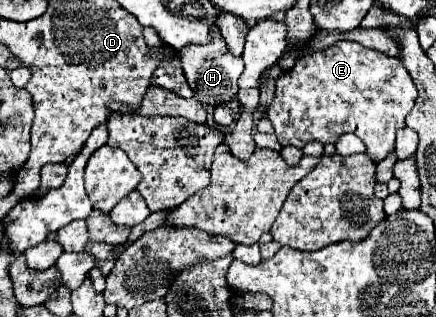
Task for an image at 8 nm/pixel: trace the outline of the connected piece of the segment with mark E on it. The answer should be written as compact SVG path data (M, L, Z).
M340 41L332 45L332 49L304 55L292 69L278 77L276 95L272 105L266 109L266 117L272 121L274 133L278 135L278 141L284 147L294 145L302 149L308 141L336 143L340 135L354 133L364 141L366 153L376 163L394 151L394 135L398 129L404 127L404 119L414 107L416 95L416 87L408 71L400 65L400 59L376 49L362 47L354 41Z

